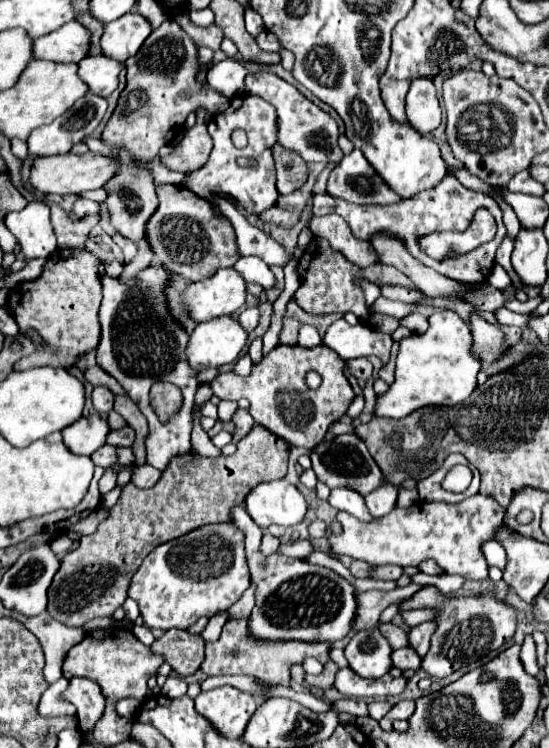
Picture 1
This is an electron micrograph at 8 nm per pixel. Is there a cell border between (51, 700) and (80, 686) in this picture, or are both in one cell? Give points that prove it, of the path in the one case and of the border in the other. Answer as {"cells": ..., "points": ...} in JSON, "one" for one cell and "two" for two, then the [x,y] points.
{"cells":"two","points":[[69,677],[70,686],[68,687],[68,690],[65,692],[65,696],[66,699],[69,699],[77,707],[76,716]]}

